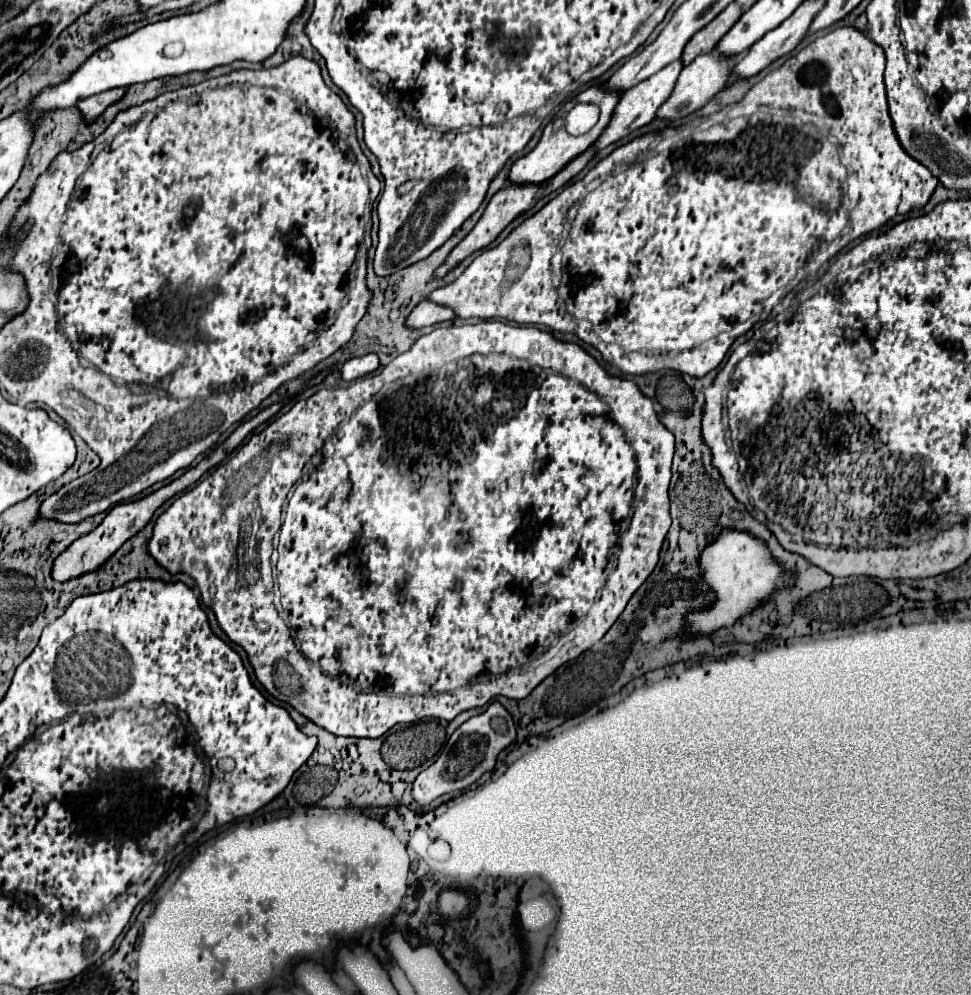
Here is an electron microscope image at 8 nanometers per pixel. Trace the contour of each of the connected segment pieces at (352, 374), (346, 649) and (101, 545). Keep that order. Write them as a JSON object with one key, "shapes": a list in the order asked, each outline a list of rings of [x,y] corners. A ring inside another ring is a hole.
{"shapes":[[[[367,353],[363,357],[353,357],[345,361],[341,367],[341,375],[345,381],[355,381],[359,377],[373,373],[377,367],[379,367],[379,357],[375,353]]],[[[481,321],[477,325],[461,327],[437,327],[435,331],[419,337],[419,341],[407,353],[393,359],[381,373],[359,379],[349,387],[321,389],[309,399],[299,399],[285,415],[273,419],[261,433],[253,435],[227,463],[219,465],[191,491],[179,495],[171,507],[157,517],[153,535],[147,541],[147,553],[157,559],[157,563],[171,575],[187,573],[195,579],[203,605],[215,613],[217,623],[225,635],[235,645],[245,649],[257,681],[267,689],[269,695],[291,705],[295,711],[333,735],[377,739],[385,735],[395,723],[413,723],[425,717],[451,721],[459,713],[483,707],[487,701],[499,695],[517,701],[525,699],[557,667],[579,657],[593,643],[597,643],[617,621],[631,595],[645,583],[659,561],[661,545],[671,527],[669,481],[673,449],[673,433],[665,429],[665,425],[657,419],[653,401],[645,397],[635,383],[609,375],[591,355],[585,355],[577,343],[563,343],[549,331],[541,331],[537,327],[513,327],[499,321]],[[519,359],[527,359],[539,367],[553,371],[535,371],[531,363],[519,363]],[[491,389],[497,389],[505,399],[511,399],[511,415],[509,411],[497,411],[497,407],[493,407],[499,403],[491,397]],[[461,397],[471,401],[469,411],[461,407]],[[445,423],[453,423],[453,431],[445,431]],[[294,485],[295,489],[287,503],[285,521],[281,525],[281,509],[287,501],[289,489]],[[451,517],[456,517],[457,523],[453,523]],[[275,531],[279,531],[277,585],[281,593],[281,607],[291,629],[283,623],[273,605],[271,541]],[[447,541],[467,543],[456,547],[453,552],[447,552]]],[[[287,397],[287,399],[283,399],[283,401],[279,401],[279,403],[275,403],[275,405],[271,405],[271,407],[267,407],[267,409],[263,409],[263,411],[259,411],[255,417],[251,417],[251,419],[247,419],[247,421],[243,421],[221,445],[217,445],[209,455],[205,455],[195,467],[191,467],[191,469],[187,469],[181,477],[177,477],[177,479],[173,479],[169,485],[165,485],[165,487],[161,487],[159,491],[153,491],[153,493],[149,493],[149,495],[145,495],[143,499],[139,499],[139,501],[129,501],[129,503],[119,503],[119,505],[115,505],[109,513],[107,513],[107,517],[103,519],[103,523],[97,527],[97,529],[93,529],[91,533],[87,533],[87,535],[83,535],[83,537],[79,537],[77,541],[73,541],[55,561],[53,561],[53,569],[51,569],[51,577],[55,579],[55,581],[59,581],[59,583],[63,583],[63,581],[69,581],[69,579],[75,579],[75,577],[81,577],[81,575],[87,575],[87,573],[93,573],[93,571],[97,571],[129,537],[133,537],[137,531],[141,531],[149,521],[151,521],[151,517],[153,517],[153,513],[167,501],[167,499],[171,499],[173,495],[177,495],[177,493],[181,493],[183,489],[187,489],[189,485],[193,485],[195,481],[199,481],[201,477],[203,477],[203,473],[207,473],[209,469],[213,469],[215,465],[219,465],[233,449],[237,449],[241,443],[243,443],[243,439],[249,435],[249,433],[253,433],[261,423],[267,423],[275,413],[279,413],[281,411],[281,407],[283,405],[287,405],[289,401],[291,401],[293,397]]]]}

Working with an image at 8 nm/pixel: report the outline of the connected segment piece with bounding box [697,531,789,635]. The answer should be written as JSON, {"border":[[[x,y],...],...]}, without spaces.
{"border":[[[725,531],[721,539],[705,549],[705,555],[701,555],[701,567],[705,581],[713,585],[713,591],[717,593],[713,611],[709,611],[709,615],[697,615],[697,631],[703,635],[709,635],[709,631],[715,631],[717,627],[725,627],[725,623],[733,623],[741,611],[749,611],[757,599],[765,599],[765,595],[769,595],[777,583],[789,581],[789,573],[781,571],[781,567],[769,555],[769,549],[745,531]]]}

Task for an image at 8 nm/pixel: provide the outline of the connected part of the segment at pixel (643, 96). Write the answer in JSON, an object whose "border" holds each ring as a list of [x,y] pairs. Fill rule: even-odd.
{"border":[[[681,61],[669,63],[669,67],[661,69],[657,75],[651,75],[649,79],[645,79],[645,83],[639,83],[637,87],[625,91],[625,93],[621,95],[619,103],[617,103],[615,109],[613,109],[613,115],[611,115],[609,125],[605,127],[605,131],[599,135],[599,139],[597,139],[595,145],[593,145],[593,147],[595,147],[595,155],[597,155],[601,149],[605,149],[605,147],[609,147],[609,145],[613,145],[613,143],[625,139],[629,133],[633,133],[633,131],[645,127],[645,125],[655,117],[657,107],[669,97],[669,91],[673,91],[673,83],[677,81],[677,75],[681,73],[681,69],[683,69]]]}

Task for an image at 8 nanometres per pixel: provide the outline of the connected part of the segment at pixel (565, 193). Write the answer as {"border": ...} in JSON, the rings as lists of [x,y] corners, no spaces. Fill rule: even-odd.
{"border":[[[839,27],[839,29],[835,29],[835,31],[831,31],[831,33],[827,33],[827,35],[825,35],[825,37],[819,37],[819,39],[815,39],[815,41],[813,41],[813,43],[809,43],[809,45],[807,45],[807,47],[805,47],[805,49],[801,49],[801,51],[799,51],[799,53],[797,53],[797,55],[793,55],[793,57],[791,57],[791,59],[787,59],[787,61],[785,61],[785,63],[783,63],[783,65],[781,65],[781,67],[779,67],[779,69],[775,69],[775,71],[771,71],[771,73],[769,73],[769,75],[767,75],[767,77],[765,77],[765,79],[763,79],[763,81],[761,81],[761,83],[757,83],[757,85],[755,85],[755,87],[753,87],[753,89],[751,89],[751,93],[749,93],[749,95],[747,95],[747,97],[745,97],[745,99],[743,99],[743,103],[739,103],[739,105],[733,105],[733,107],[727,107],[727,111],[729,111],[729,113],[727,113],[727,121],[725,121],[725,119],[721,119],[721,121],[719,121],[719,119],[703,119],[703,121],[699,121],[699,123],[689,123],[689,125],[685,125],[685,127],[679,127],[679,129],[667,129],[667,131],[665,131],[665,133],[663,133],[663,135],[643,135],[643,136],[640,136],[640,137],[638,137],[638,138],[636,138],[636,139],[634,139],[634,140],[632,140],[632,141],[631,141],[631,142],[629,142],[629,143],[627,143],[627,144],[625,144],[625,145],[623,145],[623,146],[620,146],[620,147],[618,147],[618,148],[617,148],[617,149],[615,149],[615,150],[614,150],[614,151],[613,151],[613,152],[612,152],[612,153],[611,153],[611,154],[609,154],[609,155],[608,155],[608,156],[607,156],[607,157],[605,157],[605,158],[604,158],[604,159],[602,159],[602,160],[601,160],[601,161],[599,161],[599,162],[598,162],[598,163],[597,163],[597,164],[596,164],[596,165],[595,165],[595,166],[594,166],[594,167],[593,167],[593,168],[592,168],[592,169],[591,169],[591,170],[590,170],[590,171],[589,171],[589,172],[588,172],[588,173],[587,173],[587,175],[586,175],[586,176],[585,176],[585,177],[584,177],[584,178],[583,178],[583,179],[581,179],[581,180],[579,180],[579,181],[577,181],[577,182],[574,182],[574,183],[573,183],[573,184],[571,184],[571,185],[568,185],[568,186],[566,186],[566,187],[565,187],[565,188],[564,188],[564,189],[563,189],[563,190],[562,190],[562,192],[561,192],[561,193],[560,193],[560,194],[558,194],[558,195],[557,195],[557,197],[555,197],[555,199],[551,199],[551,201],[549,201],[549,203],[547,203],[547,205],[545,205],[545,207],[543,207],[543,209],[541,209],[541,211],[537,211],[537,213],[535,213],[535,215],[533,215],[533,217],[531,217],[531,219],[527,219],[527,221],[525,221],[525,223],[521,223],[521,225],[519,225],[519,227],[517,227],[517,229],[515,229],[515,231],[511,231],[511,235],[509,235],[509,237],[507,237],[507,239],[505,239],[505,241],[501,241],[501,243],[499,243],[499,245],[497,245],[497,247],[495,247],[495,249],[489,249],[489,251],[483,251],[483,253],[481,253],[481,255],[479,255],[479,257],[475,257],[475,259],[473,259],[473,263],[471,263],[471,265],[469,265],[469,267],[467,267],[467,269],[465,269],[465,273],[463,273],[463,275],[461,275],[461,277],[459,277],[459,279],[457,279],[457,281],[455,281],[455,283],[451,283],[451,285],[447,285],[447,287],[441,287],[441,289],[435,289],[435,291],[433,291],[433,293],[431,293],[431,295],[429,295],[429,299],[431,299],[431,301],[433,301],[433,303],[439,303],[439,305],[447,305],[447,307],[451,307],[451,309],[453,309],[453,311],[455,311],[455,313],[457,313],[457,317],[463,317],[463,319],[467,319],[467,317],[479,317],[479,319],[493,319],[493,317],[501,317],[501,319],[507,319],[507,321],[513,321],[513,323],[519,323],[519,325],[547,325],[547,327],[551,327],[551,329],[555,329],[555,331],[567,331],[567,333],[575,333],[575,335],[577,335],[577,337],[578,337],[578,338],[579,338],[579,340],[581,340],[581,341],[583,341],[583,342],[584,342],[584,343],[587,343],[587,344],[590,344],[590,345],[593,345],[593,347],[595,347],[595,348],[596,348],[596,349],[597,349],[597,350],[599,350],[599,351],[600,351],[600,353],[601,353],[601,355],[603,355],[603,357],[605,357],[605,361],[607,361],[607,363],[611,363],[611,365],[615,365],[615,367],[619,367],[619,369],[621,369],[621,371],[623,371],[623,373],[631,373],[631,375],[643,375],[643,373],[651,373],[651,371],[661,371],[661,369],[673,369],[673,371],[681,371],[681,373],[687,373],[687,375],[693,375],[693,377],[703,377],[703,375],[707,375],[707,373],[709,373],[709,371],[713,371],[713,369],[717,369],[717,365],[719,365],[719,363],[721,363],[721,361],[723,361],[723,357],[725,357],[725,353],[727,353],[727,349],[729,349],[729,347],[731,347],[731,343],[734,343],[734,341],[735,341],[735,340],[736,340],[736,339],[737,339],[737,337],[740,337],[740,336],[743,336],[743,335],[745,335],[745,334],[746,334],[746,332],[747,332],[747,331],[749,331],[749,330],[750,330],[750,329],[751,329],[751,328],[752,328],[752,327],[753,327],[753,326],[754,326],[754,325],[755,325],[755,324],[756,324],[756,323],[757,323],[757,322],[759,322],[759,321],[757,321],[757,319],[761,319],[761,317],[759,317],[759,315],[757,315],[757,313],[759,313],[759,311],[761,311],[761,307],[763,307],[763,301],[765,301],[765,299],[767,299],[767,297],[769,297],[769,295],[771,295],[771,293],[773,293],[773,291],[777,291],[777,289],[779,289],[779,287],[785,287],[785,289],[787,289],[787,291],[785,291],[785,295],[786,295],[786,294],[787,294],[787,293],[788,293],[788,292],[789,292],[789,291],[791,291],[791,290],[792,290],[792,289],[794,289],[794,288],[795,288],[795,285],[797,285],[797,283],[801,283],[801,282],[804,282],[804,281],[806,281],[806,280],[807,280],[807,279],[808,279],[808,277],[810,277],[810,276],[814,276],[814,275],[815,275],[815,271],[817,271],[817,269],[820,269],[820,268],[822,268],[822,266],[823,266],[823,265],[825,265],[825,263],[827,263],[827,262],[829,262],[829,261],[830,261],[830,260],[831,260],[831,259],[832,259],[832,258],[833,258],[833,257],[835,257],[835,255],[837,255],[837,253],[839,253],[839,251],[841,251],[841,249],[843,249],[843,247],[845,247],[845,245],[847,245],[847,243],[849,243],[849,241],[853,241],[853,239],[857,239],[857,237],[861,237],[861,235],[865,235],[865,233],[869,233],[869,231],[873,231],[873,229],[879,229],[879,227],[881,227],[881,225],[883,225],[883,223],[887,223],[887,221],[889,221],[889,219],[891,219],[891,217],[895,217],[895,215],[903,215],[903,213],[907,213],[907,211],[911,211],[911,209],[919,209],[919,207],[923,207],[923,205],[925,205],[925,203],[927,203],[927,201],[929,201],[929,197],[931,197],[931,193],[933,193],[933,189],[935,189],[935,187],[937,187],[937,185],[939,185],[939,181],[937,181],[937,179],[935,179],[935,177],[933,177],[933,175],[931,175],[931,173],[929,173],[929,171],[927,171],[927,169],[925,169],[925,167],[923,167],[923,165],[921,165],[921,163],[917,163],[917,161],[915,161],[915,159],[913,159],[913,157],[909,157],[909,155],[907,155],[907,153],[905,153],[905,151],[903,151],[903,149],[901,149],[901,145],[899,145],[899,143],[897,143],[897,137],[895,137],[895,135],[893,135],[893,125],[891,125],[891,119],[889,119],[889,111],[887,111],[887,97],[885,97],[885,85],[883,85],[883,69],[885,69],[885,55],[883,55],[883,51],[881,51],[881,49],[879,49],[879,47],[877,47],[877,45],[875,45],[875,43],[873,43],[873,41],[871,41],[871,39],[869,39],[869,37],[867,37],[867,35],[863,35],[863,33],[861,33],[861,31],[857,31],[857,29],[853,29],[853,27]],[[747,118],[749,118],[749,119],[751,119],[751,118],[752,118],[752,119],[753,119],[753,118],[754,118],[754,119],[757,119],[757,120],[758,120],[758,123],[757,123],[757,127],[755,127],[755,129],[751,129],[751,131],[747,131],[747,135],[741,135],[741,133],[739,133],[739,129],[737,129],[737,127],[743,127],[743,121],[745,121],[745,119],[747,119]],[[665,137],[667,137],[667,139],[669,139],[669,141],[667,141],[667,145],[663,145],[663,147],[657,147],[657,149],[653,149],[653,147],[655,147],[655,145],[657,145],[657,143],[659,143],[659,141],[661,141],[661,139],[665,139]],[[641,151],[649,151],[649,155],[647,155],[647,159],[645,159],[645,161],[643,161],[643,163],[641,163],[641,165],[631,165],[631,167],[629,167],[629,169],[627,169],[627,171],[625,171],[625,173],[621,173],[621,175],[617,175],[617,177],[613,177],[613,175],[611,175],[611,174],[612,174],[612,173],[613,173],[613,172],[614,172],[614,171],[615,171],[615,169],[616,169],[616,164],[619,164],[619,163],[620,163],[620,164],[623,164],[623,163],[624,163],[624,164],[625,164],[625,165],[629,165],[629,164],[631,164],[631,163],[633,163],[633,162],[641,162],[641,161],[642,161],[642,160],[643,160],[643,159],[641,159]],[[595,179],[600,179],[600,181],[601,181],[601,182],[602,182],[602,181],[604,181],[604,180],[605,180],[605,183],[599,183],[599,185],[597,185],[597,189],[595,189],[595,191],[591,191],[591,193],[587,193],[587,192],[588,192],[588,187],[587,187],[587,186],[588,186],[588,185],[589,185],[589,183],[591,183],[591,181],[593,181],[593,180],[595,180]],[[849,198],[855,198],[855,202],[856,202],[856,204],[855,204],[855,207],[854,207],[854,208],[853,208],[853,211],[851,211],[851,215],[849,215],[849,225],[847,225],[847,209],[845,209],[845,207],[847,207],[847,203],[849,203]],[[583,199],[585,199],[585,203],[583,203],[583,207],[581,207],[581,209],[579,209],[579,215],[577,215],[577,217],[575,217],[575,219],[573,219],[573,229],[571,229],[571,233],[569,233],[569,239],[567,239],[567,243],[565,243],[565,247],[563,247],[563,261],[565,261],[565,267],[563,267],[563,269],[565,269],[565,273],[563,273],[563,275],[567,275],[567,277],[563,277],[563,279],[561,279],[561,285],[559,285],[559,295],[557,295],[557,287],[555,287],[555,285],[553,285],[553,275],[551,275],[551,257],[553,257],[553,255],[555,255],[555,251],[557,251],[557,243],[559,243],[559,239],[561,239],[561,231],[563,231],[563,225],[565,225],[565,221],[567,221],[567,219],[569,219],[569,217],[573,217],[573,215],[575,215],[575,211],[577,211],[577,205],[579,205],[579,203],[581,203],[581,201],[583,201]],[[845,225],[847,225],[847,227],[849,227],[849,231],[847,231],[847,233],[845,233],[845,235],[843,235],[843,237],[839,237],[839,235],[841,235],[841,231],[843,231],[843,229],[845,229]],[[835,237],[839,237],[839,239],[837,239],[837,243],[835,243],[835,245],[831,245],[831,247],[827,247],[827,249],[825,249],[825,250],[823,250],[823,249],[821,249],[821,248],[820,248],[820,249],[818,249],[818,250],[816,250],[816,251],[814,251],[814,252],[813,252],[813,249],[815,249],[815,247],[821,247],[821,245],[827,245],[827,243],[829,243],[829,241],[833,241],[833,239],[835,239]],[[561,297],[563,297],[563,299],[565,299],[565,301],[567,301],[567,307],[569,307],[569,311],[561,311]]]}

